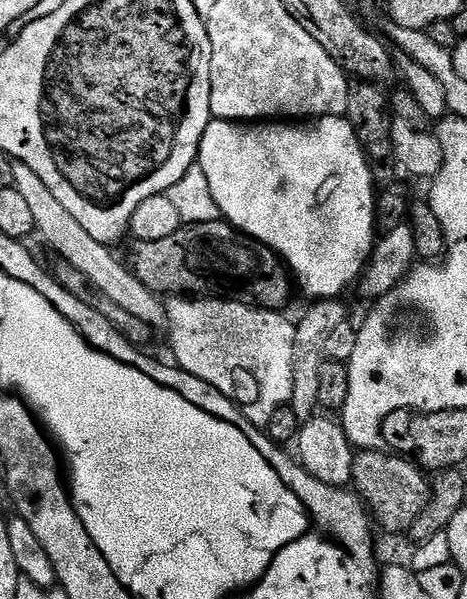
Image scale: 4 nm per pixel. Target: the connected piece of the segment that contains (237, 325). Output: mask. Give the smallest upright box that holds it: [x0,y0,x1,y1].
[165,296,297,428]

